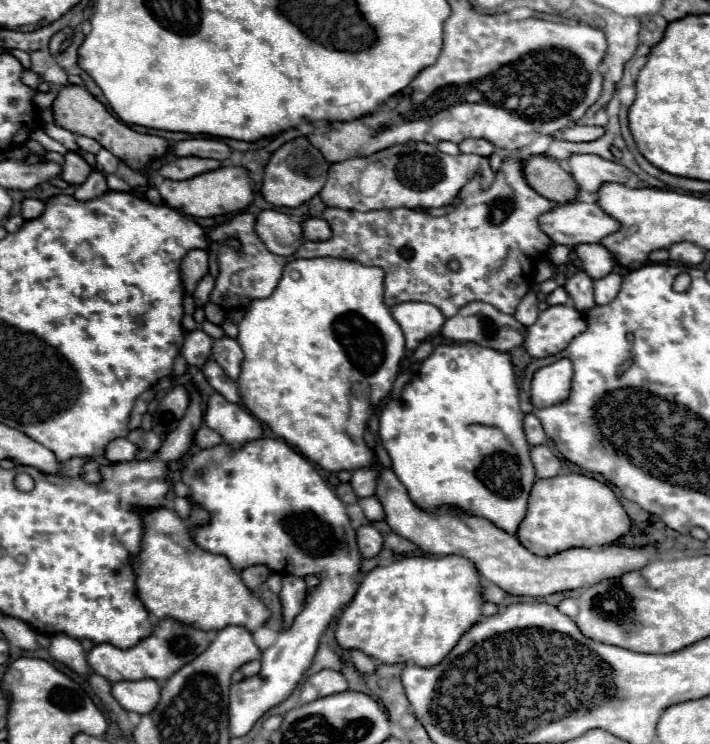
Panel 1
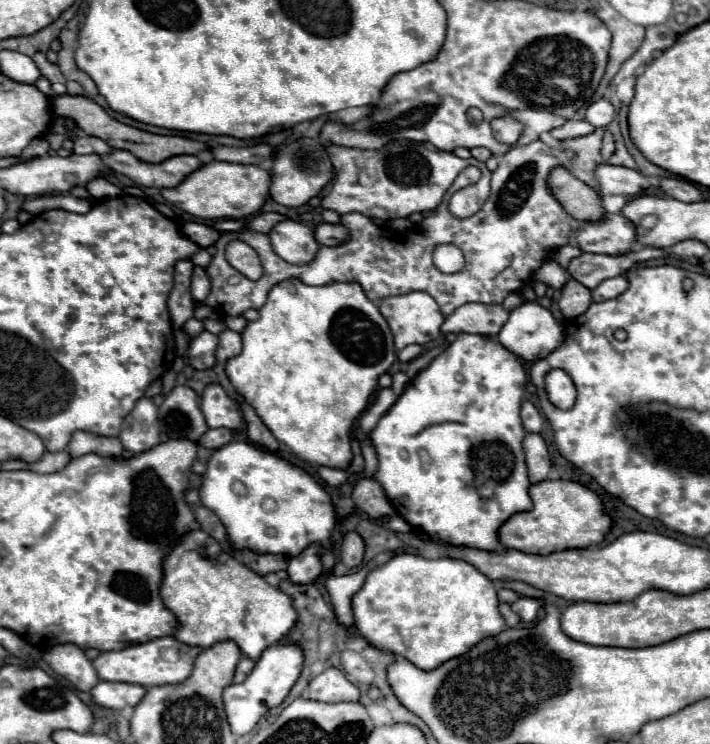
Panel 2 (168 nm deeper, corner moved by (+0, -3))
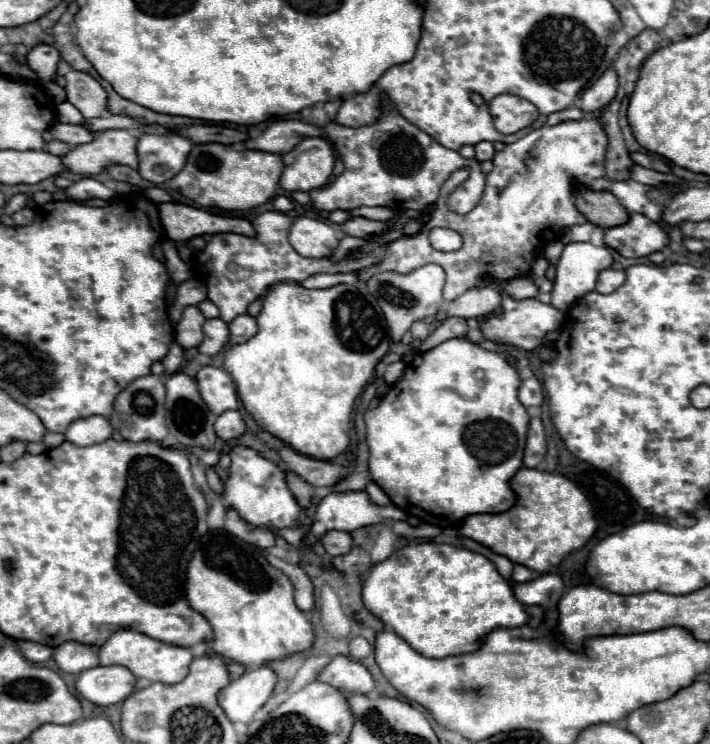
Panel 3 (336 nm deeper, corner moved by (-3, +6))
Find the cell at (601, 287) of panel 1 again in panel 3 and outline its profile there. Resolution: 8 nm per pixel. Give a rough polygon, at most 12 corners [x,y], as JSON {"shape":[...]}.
{"shape":[[607,268],[599,272],[601,294],[615,292],[625,282],[623,270]]}

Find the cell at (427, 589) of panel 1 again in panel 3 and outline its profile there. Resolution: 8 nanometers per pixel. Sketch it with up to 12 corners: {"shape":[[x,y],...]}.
{"shape":[[435,542],[375,564],[363,604],[419,654],[527,622],[489,558]]}

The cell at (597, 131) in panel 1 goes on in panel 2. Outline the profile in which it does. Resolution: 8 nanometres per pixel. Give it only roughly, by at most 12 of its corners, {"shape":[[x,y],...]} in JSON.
{"shape":[[566,121],[550,131],[564,141],[592,133],[588,121]]}

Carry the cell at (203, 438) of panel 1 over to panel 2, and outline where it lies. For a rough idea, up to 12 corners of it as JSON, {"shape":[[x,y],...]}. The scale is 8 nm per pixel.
{"shape":[[208,429],[200,445],[220,449],[234,437],[232,429]]}

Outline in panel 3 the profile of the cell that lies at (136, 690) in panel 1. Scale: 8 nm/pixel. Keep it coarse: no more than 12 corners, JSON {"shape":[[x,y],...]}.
{"shape":[[123,666],[77,676],[77,690],[97,706],[123,702],[137,678]]}

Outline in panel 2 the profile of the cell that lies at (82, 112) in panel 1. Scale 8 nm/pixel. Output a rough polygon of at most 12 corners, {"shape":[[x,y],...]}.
{"shape":[[54,95],[52,111],[114,149],[160,163],[206,143],[112,119],[88,97]]}

